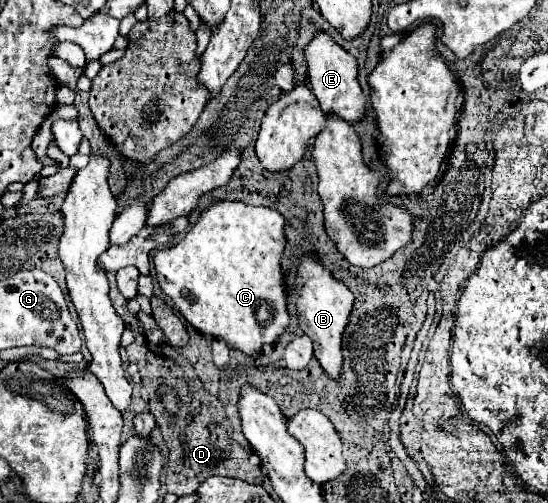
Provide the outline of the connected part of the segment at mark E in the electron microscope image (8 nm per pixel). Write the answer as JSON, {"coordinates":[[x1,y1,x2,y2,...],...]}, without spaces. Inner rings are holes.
{"coordinates":[[316,32,314,38,308,42,304,56,306,56,306,64,308,64,310,90,316,94,322,110,338,114,340,118,344,118,350,124,356,120,362,120,364,118,364,94,356,80,356,76,358,76,356,58,352,54,348,54,340,44,336,44,328,32]]}

